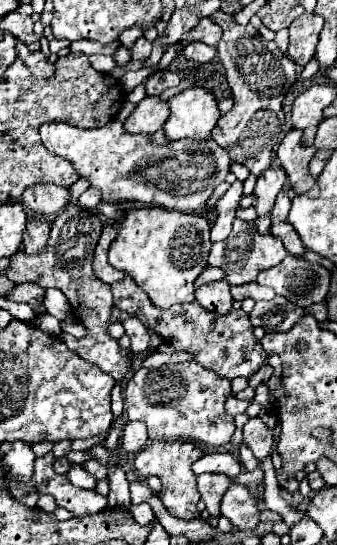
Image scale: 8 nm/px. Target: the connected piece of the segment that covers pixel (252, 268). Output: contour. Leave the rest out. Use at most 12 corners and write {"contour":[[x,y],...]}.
{"contour":[[233,222],[207,264],[227,284],[247,284],[287,256],[283,242]]}

